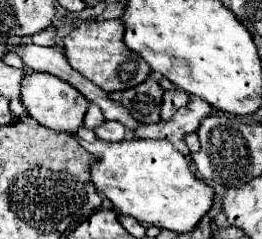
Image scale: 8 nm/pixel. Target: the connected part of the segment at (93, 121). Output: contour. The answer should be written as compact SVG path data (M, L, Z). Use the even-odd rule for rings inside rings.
M90 103L88 111L86 111L86 117L84 117L84 127L86 127L86 129L96 129L96 127L100 127L100 123L104 123L104 121L106 121L106 119L104 119L100 107L96 107L94 103Z

